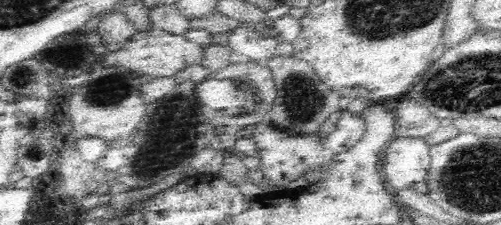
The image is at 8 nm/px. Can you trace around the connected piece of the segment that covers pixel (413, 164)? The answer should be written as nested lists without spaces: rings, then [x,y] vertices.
[[[394,137],[381,155],[382,164],[380,164],[380,172],[386,178],[389,190],[393,193],[405,189],[410,192],[410,186],[417,182],[425,180],[426,173],[429,167],[430,155],[429,145],[431,141],[425,138],[410,138],[410,137]]]

